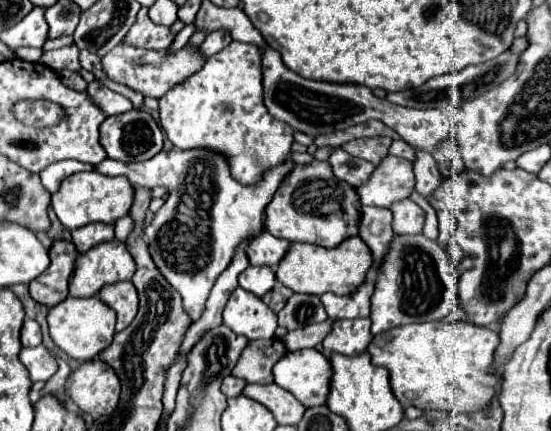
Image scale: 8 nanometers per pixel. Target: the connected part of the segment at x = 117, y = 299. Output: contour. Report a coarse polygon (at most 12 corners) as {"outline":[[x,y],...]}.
{"outline":[[130,281],[102,287],[98,297],[116,311],[124,331],[136,311],[138,293]]}

